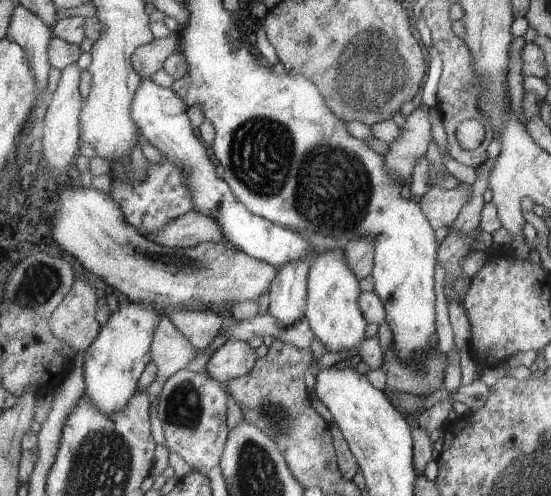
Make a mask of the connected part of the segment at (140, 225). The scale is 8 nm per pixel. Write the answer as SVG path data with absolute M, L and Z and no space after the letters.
M130 155L119 161L108 161L110 167L111 188L109 195L121 204L125 217L133 227L142 234L153 236L159 231L165 231L169 223L173 223L180 215L187 215L195 210L196 200L193 199L193 191L189 185L189 179L185 177L183 167L177 167L177 163L164 159L158 163L149 163L146 171L146 179L131 180L128 174L132 171Z

